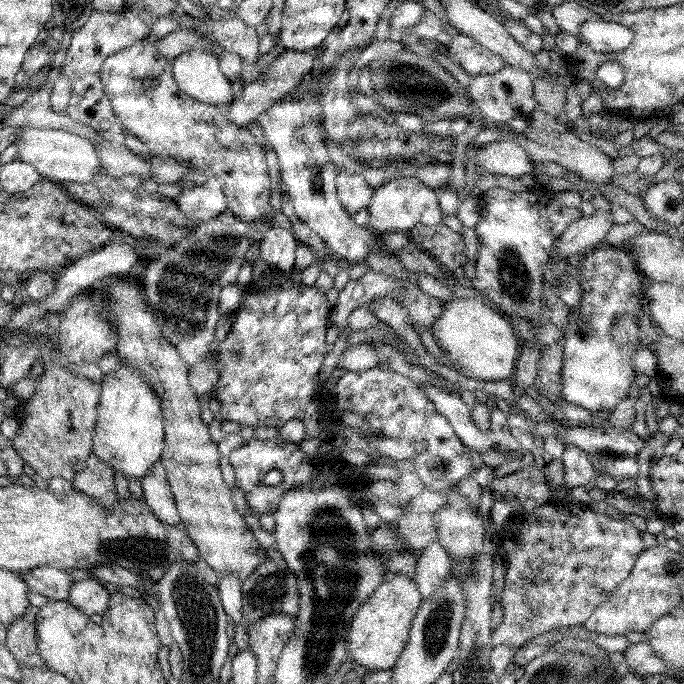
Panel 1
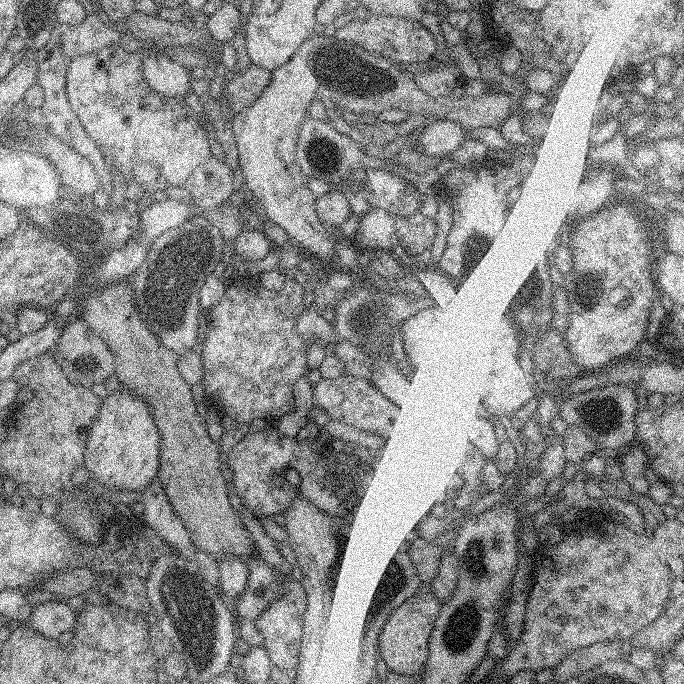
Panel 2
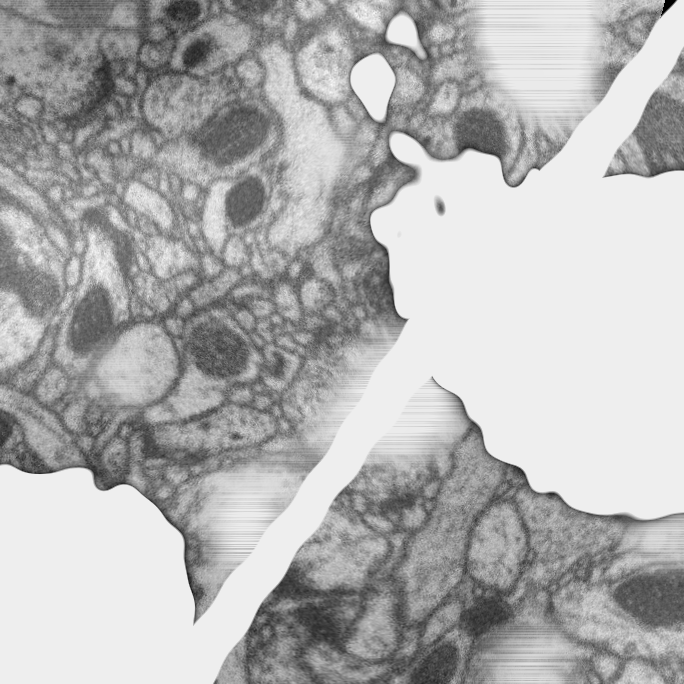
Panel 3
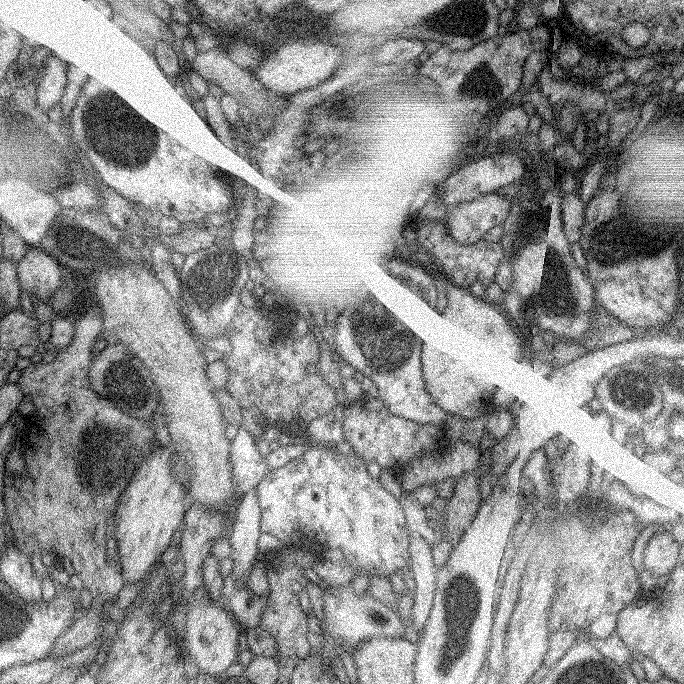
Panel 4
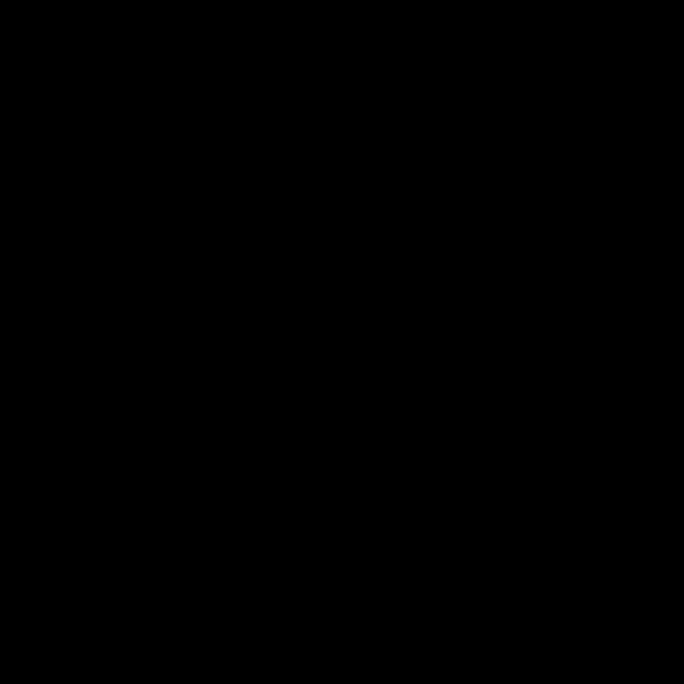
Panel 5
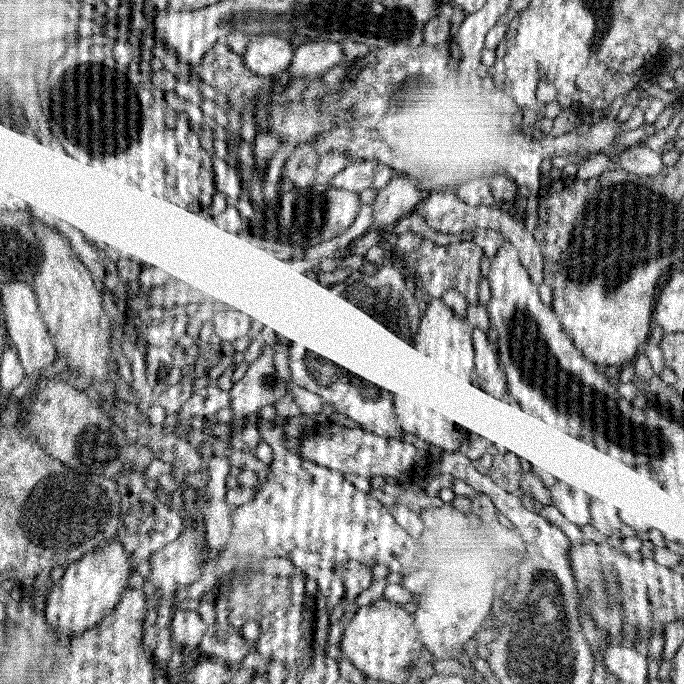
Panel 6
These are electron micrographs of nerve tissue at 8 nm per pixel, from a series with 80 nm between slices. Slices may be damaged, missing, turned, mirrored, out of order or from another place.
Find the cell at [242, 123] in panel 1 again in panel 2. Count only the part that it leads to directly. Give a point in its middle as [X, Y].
[244, 91]

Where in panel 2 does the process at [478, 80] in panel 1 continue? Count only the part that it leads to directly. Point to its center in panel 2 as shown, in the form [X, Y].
[439, 84]

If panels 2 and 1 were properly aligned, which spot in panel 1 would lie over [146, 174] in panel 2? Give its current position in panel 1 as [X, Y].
[174, 162]

